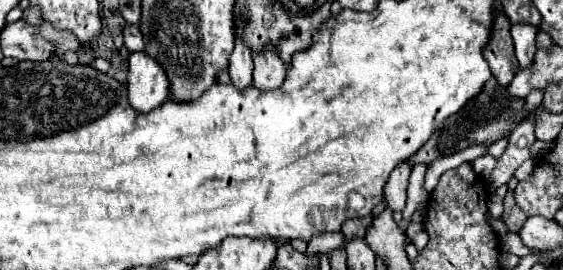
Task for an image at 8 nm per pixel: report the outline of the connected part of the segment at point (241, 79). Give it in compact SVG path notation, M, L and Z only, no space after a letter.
M240 33L236 35L234 51L228 59L228 71L230 71L232 83L238 85L238 89L252 83L252 51L244 43L244 37Z

